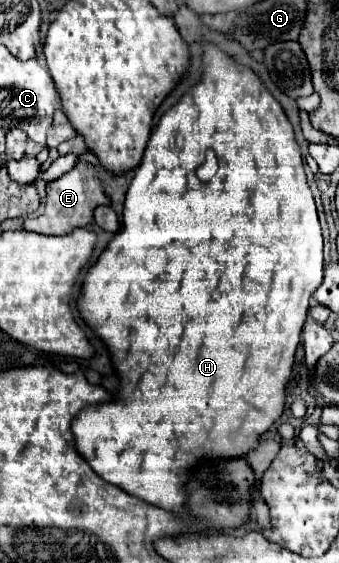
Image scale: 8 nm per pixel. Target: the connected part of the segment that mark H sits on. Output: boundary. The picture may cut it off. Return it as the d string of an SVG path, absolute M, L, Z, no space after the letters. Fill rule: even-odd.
M203 43L203 49L203 79L161 117L159 125L151 133L143 161L137 167L127 191L123 229L113 235L99 259L89 267L87 275L83 277L81 293L77 297L79 315L87 323L87 327L91 327L95 335L105 341L121 387L109 403L99 403L95 407L79 411L73 423L75 449L87 459L89 467L93 467L93 471L99 473L107 483L123 487L129 495L173 513L187 509L187 475L191 475L191 467L197 467L205 459L211 461L245 457L247 453L257 449L259 437L269 431L269 427L281 417L285 407L285 389L295 363L295 351L301 339L303 323L309 313L309 299L323 279L321 227L315 201L305 179L301 149L295 141L289 119L285 117L275 97L265 89L261 79L251 69L241 67L211 43ZM207 149L213 149L217 153L219 171L211 181L203 183L197 179L195 170L203 164Z

